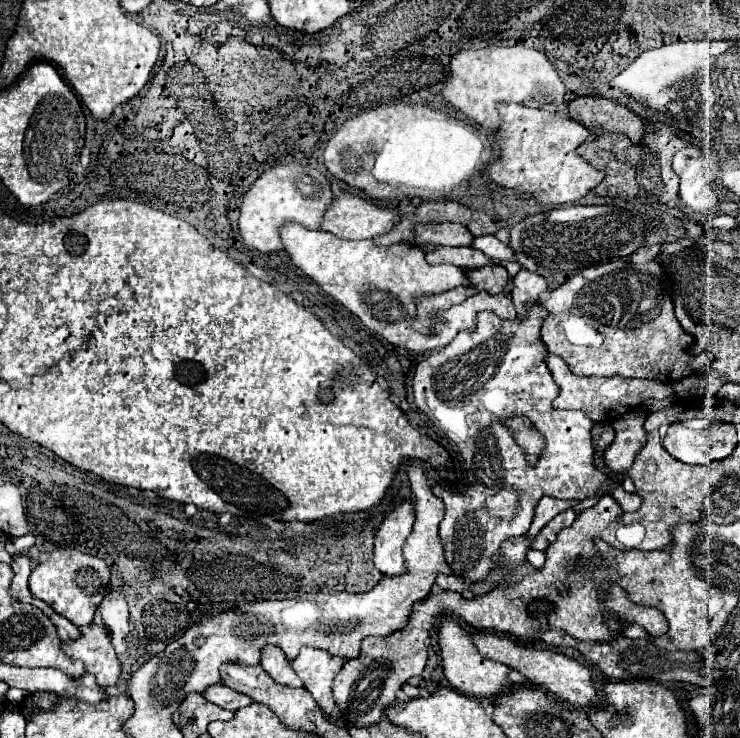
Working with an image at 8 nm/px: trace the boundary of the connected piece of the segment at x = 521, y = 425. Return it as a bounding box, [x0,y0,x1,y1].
[502,416,544,466]

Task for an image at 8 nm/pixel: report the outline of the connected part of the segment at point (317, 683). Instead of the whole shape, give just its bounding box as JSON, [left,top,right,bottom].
[292,648,344,718]

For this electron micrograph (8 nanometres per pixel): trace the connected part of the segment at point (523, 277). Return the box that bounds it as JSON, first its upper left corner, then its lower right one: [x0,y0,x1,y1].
[512,270,548,316]

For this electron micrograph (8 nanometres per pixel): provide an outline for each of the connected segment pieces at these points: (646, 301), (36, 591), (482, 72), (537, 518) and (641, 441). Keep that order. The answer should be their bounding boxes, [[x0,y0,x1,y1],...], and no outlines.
[[540,260,714,384],[30,548,110,628],[440,46,566,130],[528,498,576,538],[604,406,648,472]]

